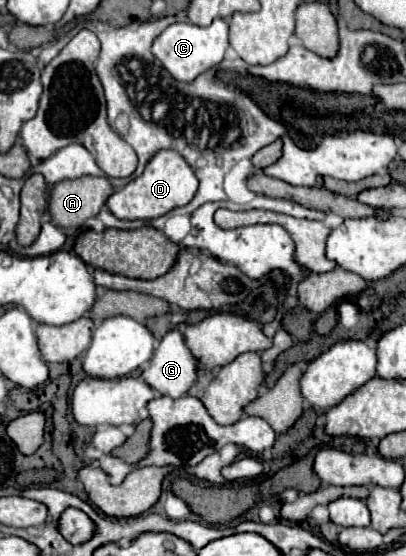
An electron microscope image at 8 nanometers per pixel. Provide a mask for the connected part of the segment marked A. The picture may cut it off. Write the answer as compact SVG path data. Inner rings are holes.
M82 176L58 182L50 196L52 222L60 228L80 228L88 218L96 216L112 194L108 178Z

